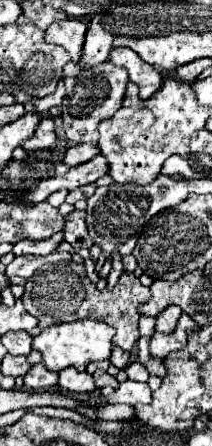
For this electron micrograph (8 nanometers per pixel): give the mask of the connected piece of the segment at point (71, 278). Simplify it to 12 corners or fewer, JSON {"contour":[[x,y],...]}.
{"contour":[[82,263],[42,265],[24,285],[40,329],[96,319],[130,351],[150,289],[124,272],[98,291]]}

